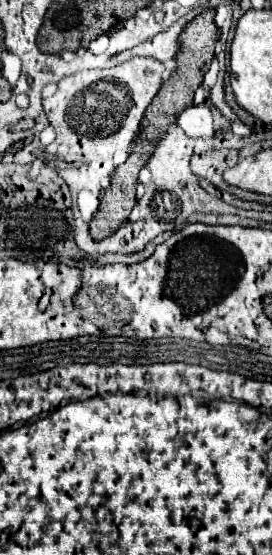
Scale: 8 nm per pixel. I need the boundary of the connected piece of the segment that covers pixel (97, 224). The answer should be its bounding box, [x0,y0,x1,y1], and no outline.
[90,178,138,242]

